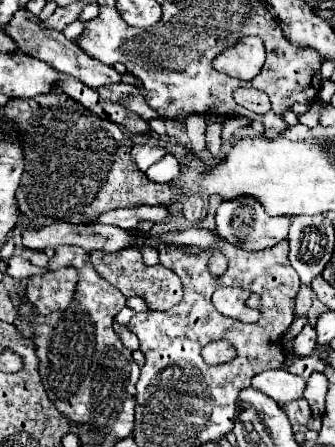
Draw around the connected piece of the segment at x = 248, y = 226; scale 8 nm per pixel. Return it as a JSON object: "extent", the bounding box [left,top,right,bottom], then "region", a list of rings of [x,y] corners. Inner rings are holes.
{"extent":[215,197,291,251],"region":[[[237,197],[237,199],[221,201],[221,205],[215,213],[215,223],[217,223],[217,233],[221,233],[221,237],[225,237],[229,243],[233,243],[241,249],[261,251],[261,249],[269,249],[269,247],[277,245],[279,241],[283,241],[287,237],[291,217],[269,217],[265,213],[265,207],[255,197],[251,197],[251,199]]]}

